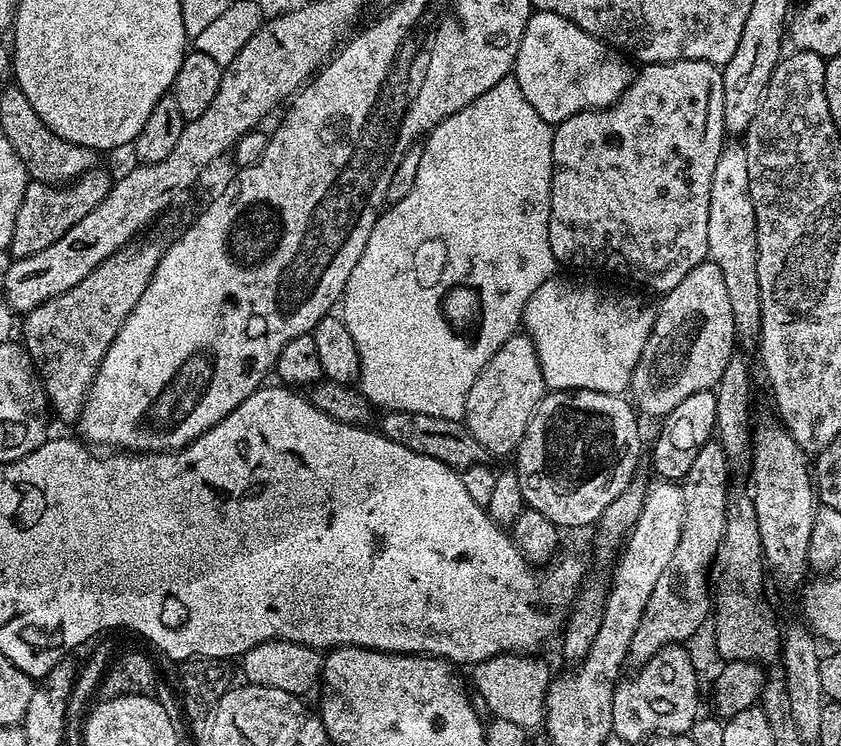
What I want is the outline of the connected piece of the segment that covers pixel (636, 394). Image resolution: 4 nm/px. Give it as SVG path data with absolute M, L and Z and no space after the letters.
M710 259L703 260L674 290L663 293L661 304L656 308L656 321L648 335L646 346L638 358L638 366L634 366L630 385L630 400L637 413L655 418L663 418L674 410L690 394L707 392L715 389L722 378L722 370L726 370L726 362L734 354L732 346L738 342L734 326L734 310L730 310L730 298L726 291L722 270Z

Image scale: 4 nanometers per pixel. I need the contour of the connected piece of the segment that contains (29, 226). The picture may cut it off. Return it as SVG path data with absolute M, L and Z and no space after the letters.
M94 167L63 186L29 182L22 198L22 206L18 206L18 218L14 222L11 255L21 260L32 252L46 250L46 246L58 242L58 238L62 238L66 230L82 222L82 218L86 218L86 214L90 214L90 210L94 210L94 206L98 206L102 198L106 198L113 186L113 177L108 177L102 168Z

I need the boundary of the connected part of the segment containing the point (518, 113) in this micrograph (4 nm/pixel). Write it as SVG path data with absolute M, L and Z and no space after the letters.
M509 74L502 78L502 82L490 86L490 90L486 90L486 94L474 98L474 102L470 102L462 110L450 114L437 128L431 129L431 131L427 133L426 139L423 141L422 162L418 162L418 175L414 178L414 190L410 190L410 194L406 194L406 198L402 198L397 204L385 207L383 211L377 215L376 221L374 222L374 230L370 230L370 238L366 238L366 250L362 250L362 258L358 258L358 266L354 266L354 270L350 274L350 278L344 287L344 295L342 297L342 309L344 308L344 312L342 311L342 319L344 325L350 330L350 338L354 338L354 342L358 346L358 354L360 355L358 387L368 399L369 404L373 406L379 406L379 404L381 404L381 409L394 412L434 414L434 418L450 418L451 420L464 419L466 394L470 394L470 386L474 386L478 374L482 374L482 370L490 362L490 358L494 358L496 351L498 351L509 338L517 335L518 329L521 327L524 319L526 302L530 302L534 290L538 290L538 286L542 286L542 282L552 279L558 272L556 259L550 250L550 226L548 225L550 222L550 210L552 209L553 131L553 125L547 124L542 118L538 118L538 110L534 110L534 106L530 106L530 102L526 102L526 94L522 94L522 86L518 86L515 75Z

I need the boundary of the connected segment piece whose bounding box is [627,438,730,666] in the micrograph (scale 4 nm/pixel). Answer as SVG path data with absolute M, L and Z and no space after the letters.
M711 438L698 450L694 463L684 475L684 525L682 538L678 538L678 550L674 550L674 558L670 558L670 566L662 570L662 578L654 582L654 594L650 594L650 602L646 602L646 610L642 610L642 618L638 622L638 630L634 630L634 638L630 638L628 647L629 661L636 666L645 664L658 650L670 644L683 645L698 629L698 626L710 616L710 580L708 584L708 567L713 567L716 553L724 542L726 518L728 517L728 471L730 465L728 455L720 441Z

